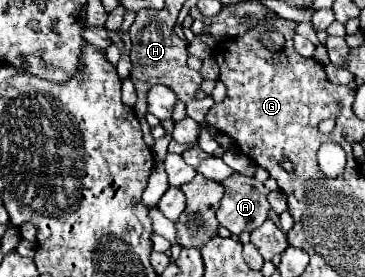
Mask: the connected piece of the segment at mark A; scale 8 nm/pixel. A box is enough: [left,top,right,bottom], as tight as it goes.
[217,173,271,233]

